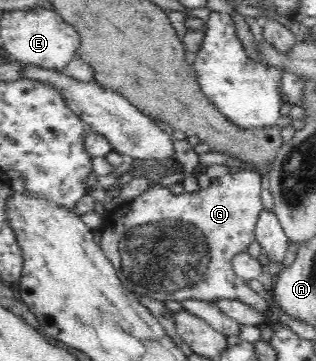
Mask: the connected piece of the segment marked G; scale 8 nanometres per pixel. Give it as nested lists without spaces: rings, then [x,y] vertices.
[[[241,167],[211,183],[208,189],[196,193],[184,191],[181,195],[172,195],[170,189],[154,187],[131,202],[120,203],[115,209],[106,210],[100,247],[117,269],[117,276],[123,285],[136,295],[162,302],[237,299],[269,317],[269,305],[263,294],[254,292],[246,280],[238,278],[231,264],[234,255],[245,252],[246,247],[255,240],[256,225],[263,211],[261,175]]]

